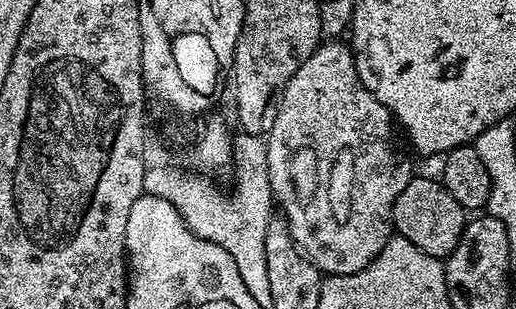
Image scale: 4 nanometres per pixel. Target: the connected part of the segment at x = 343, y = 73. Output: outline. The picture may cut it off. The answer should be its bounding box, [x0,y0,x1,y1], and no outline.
[265,41,413,276]

